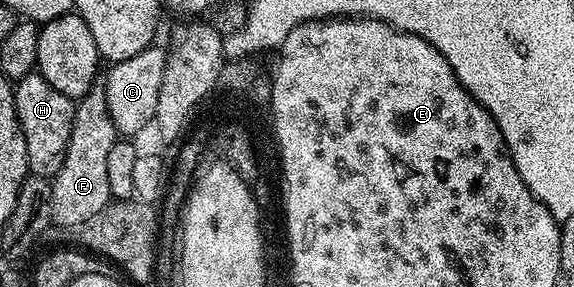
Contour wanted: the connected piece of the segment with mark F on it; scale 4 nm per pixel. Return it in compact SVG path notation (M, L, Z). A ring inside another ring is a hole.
M92 90L77 101L72 122L72 134L64 158L64 166L52 178L52 202L50 219L62 228L71 228L80 222L88 222L92 214L100 214L112 197L108 190L108 150L120 139L118 127L108 114L106 93Z

